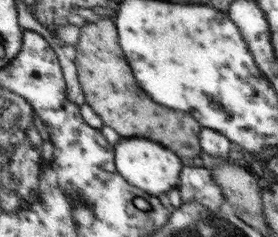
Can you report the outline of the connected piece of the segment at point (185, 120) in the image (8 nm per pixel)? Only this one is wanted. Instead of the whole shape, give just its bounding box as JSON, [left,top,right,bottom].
[73,18,200,158]

